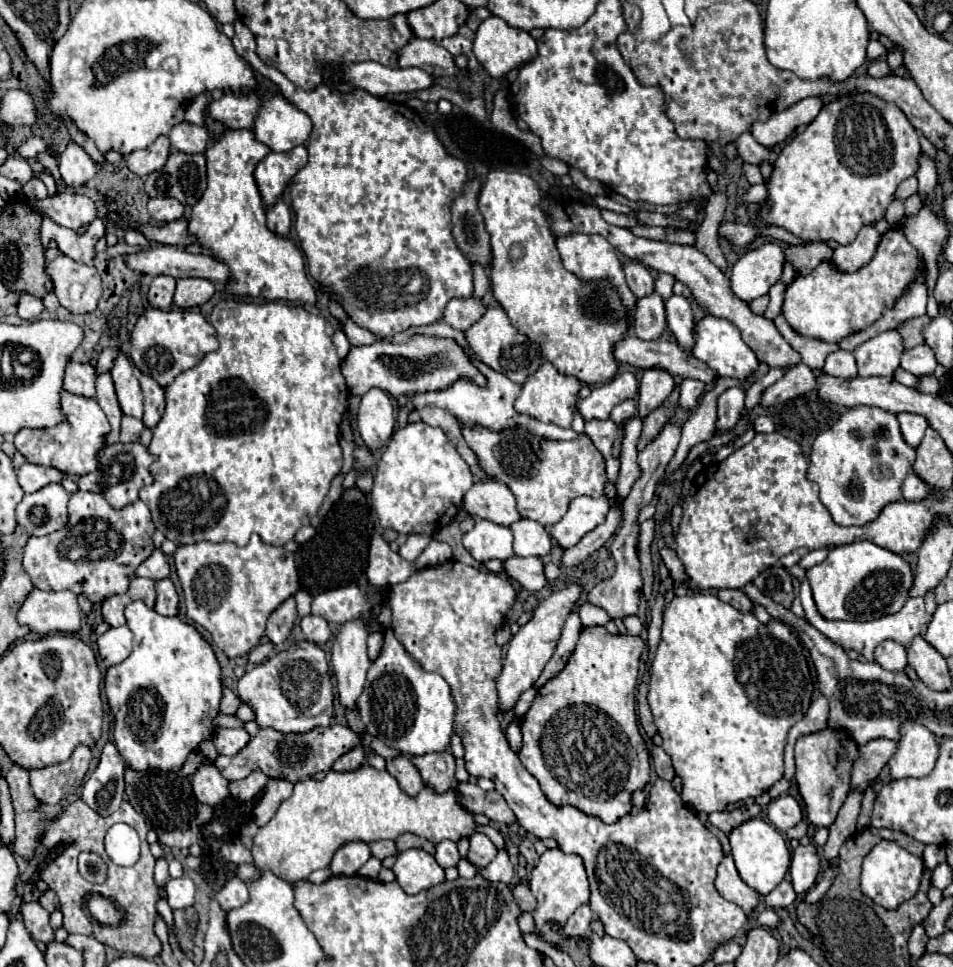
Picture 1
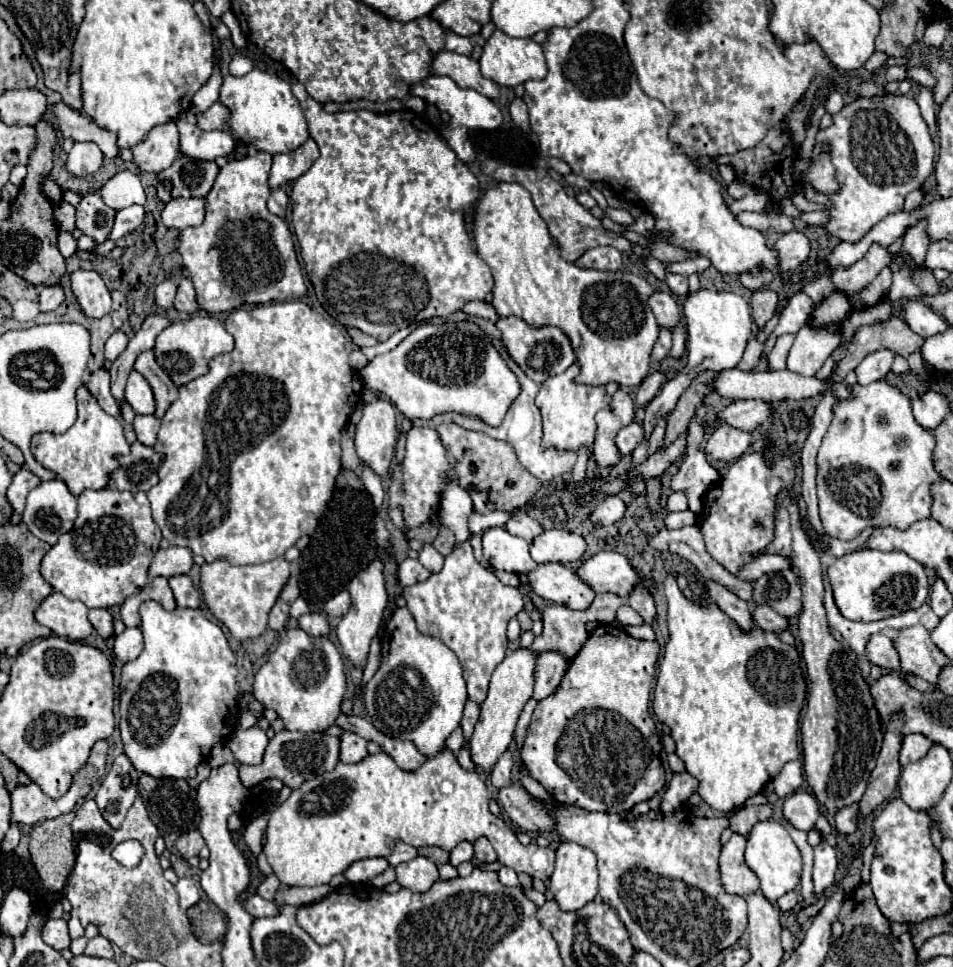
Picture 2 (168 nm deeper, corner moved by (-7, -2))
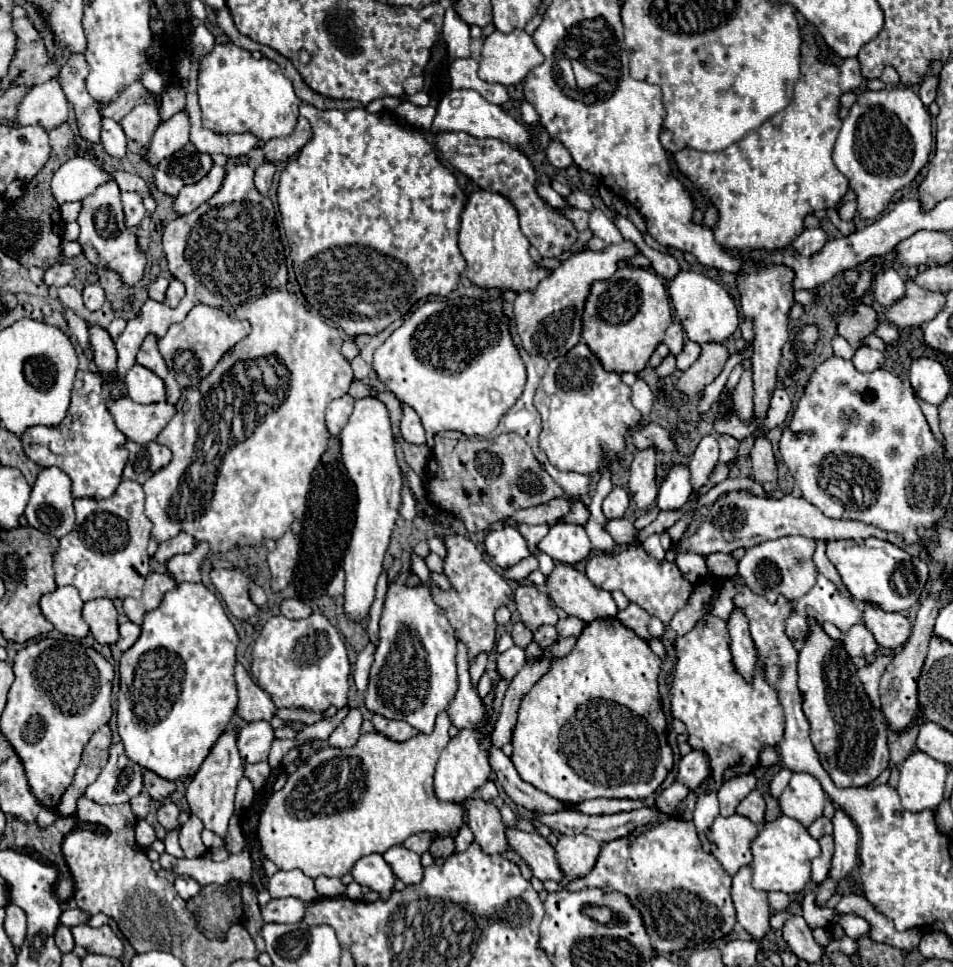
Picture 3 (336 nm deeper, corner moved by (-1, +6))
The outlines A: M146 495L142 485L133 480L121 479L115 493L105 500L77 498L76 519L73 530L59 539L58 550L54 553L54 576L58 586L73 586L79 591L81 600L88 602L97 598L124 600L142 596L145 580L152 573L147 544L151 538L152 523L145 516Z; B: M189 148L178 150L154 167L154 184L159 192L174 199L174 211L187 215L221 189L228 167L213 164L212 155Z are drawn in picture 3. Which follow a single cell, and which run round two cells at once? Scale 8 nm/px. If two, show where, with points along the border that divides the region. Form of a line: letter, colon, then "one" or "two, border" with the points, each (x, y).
A: one
B: two, border (214, 165), (202, 178), (194, 183), (185, 185), (174, 199)

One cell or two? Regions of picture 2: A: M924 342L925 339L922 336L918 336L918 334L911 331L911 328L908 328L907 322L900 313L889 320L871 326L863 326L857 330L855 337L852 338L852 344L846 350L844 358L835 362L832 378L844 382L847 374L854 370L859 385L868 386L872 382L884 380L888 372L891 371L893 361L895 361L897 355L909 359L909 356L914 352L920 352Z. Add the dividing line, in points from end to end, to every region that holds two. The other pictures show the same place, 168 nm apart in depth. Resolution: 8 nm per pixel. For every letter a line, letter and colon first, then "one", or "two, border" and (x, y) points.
A: two, border (898, 354), (890, 348), (871, 351), (854, 368), (854, 371)

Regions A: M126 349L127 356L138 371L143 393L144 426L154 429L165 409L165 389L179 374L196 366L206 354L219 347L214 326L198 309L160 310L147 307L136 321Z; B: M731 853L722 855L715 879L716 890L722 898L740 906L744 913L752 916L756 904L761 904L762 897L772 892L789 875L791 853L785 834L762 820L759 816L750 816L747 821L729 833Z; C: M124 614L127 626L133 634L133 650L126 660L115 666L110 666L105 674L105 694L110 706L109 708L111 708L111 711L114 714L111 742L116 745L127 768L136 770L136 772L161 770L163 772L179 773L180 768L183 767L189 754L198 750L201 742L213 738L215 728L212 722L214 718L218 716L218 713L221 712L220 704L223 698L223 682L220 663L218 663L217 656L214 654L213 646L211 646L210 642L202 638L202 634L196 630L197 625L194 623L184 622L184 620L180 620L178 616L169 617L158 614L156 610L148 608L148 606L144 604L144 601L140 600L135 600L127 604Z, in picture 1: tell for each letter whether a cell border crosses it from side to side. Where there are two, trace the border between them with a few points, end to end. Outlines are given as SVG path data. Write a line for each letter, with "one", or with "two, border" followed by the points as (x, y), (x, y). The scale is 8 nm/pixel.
A: two, border (138, 373), (143, 372), (153, 377), (165, 388)
B: two, border (731, 853), (739, 875), (761, 897)
C: one

